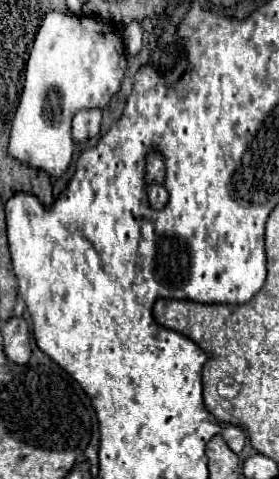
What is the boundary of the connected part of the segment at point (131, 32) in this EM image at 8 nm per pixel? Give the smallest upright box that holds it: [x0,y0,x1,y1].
[123,22,141,56]

